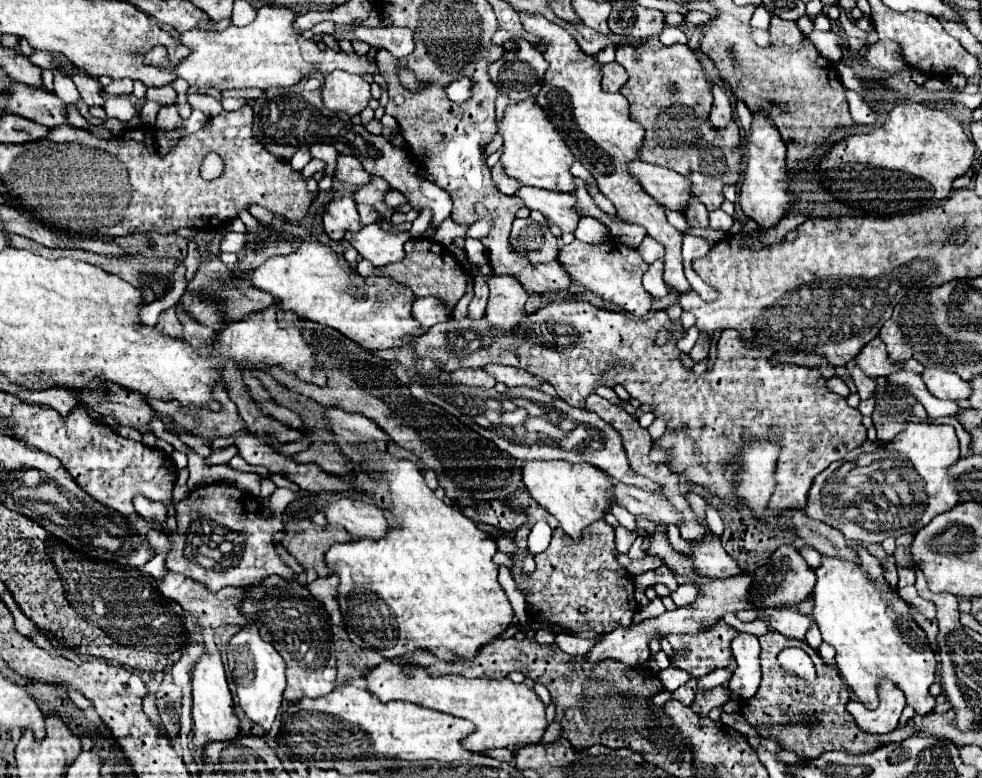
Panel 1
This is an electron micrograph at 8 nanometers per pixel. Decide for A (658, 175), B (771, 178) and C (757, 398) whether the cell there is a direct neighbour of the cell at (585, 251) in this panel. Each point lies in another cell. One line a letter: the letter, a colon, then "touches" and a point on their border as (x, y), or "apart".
A: apart
B: apart
C: touches (630, 315)

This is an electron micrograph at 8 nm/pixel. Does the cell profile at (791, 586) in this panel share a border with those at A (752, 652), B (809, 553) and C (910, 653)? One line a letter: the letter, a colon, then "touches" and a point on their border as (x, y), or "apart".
A: apart
B: touches (804, 559)
C: touches (815, 581)

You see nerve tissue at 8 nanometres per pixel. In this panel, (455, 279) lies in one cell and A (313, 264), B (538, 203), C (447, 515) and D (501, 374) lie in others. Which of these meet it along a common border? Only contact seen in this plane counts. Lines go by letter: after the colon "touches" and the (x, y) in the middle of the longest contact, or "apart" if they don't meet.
A: touches (388, 277)
B: apart
C: apart
D: apart

